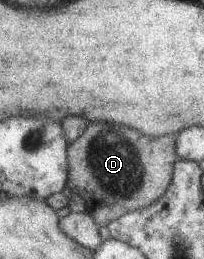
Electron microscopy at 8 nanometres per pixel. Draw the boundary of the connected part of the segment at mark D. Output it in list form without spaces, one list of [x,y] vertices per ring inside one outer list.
[[[93,122],[89,128],[68,144],[68,176],[66,192],[83,197],[98,227],[107,227],[115,218],[127,212],[151,206],[161,198],[171,183],[174,165],[178,160],[178,134],[152,138],[117,124]]]

